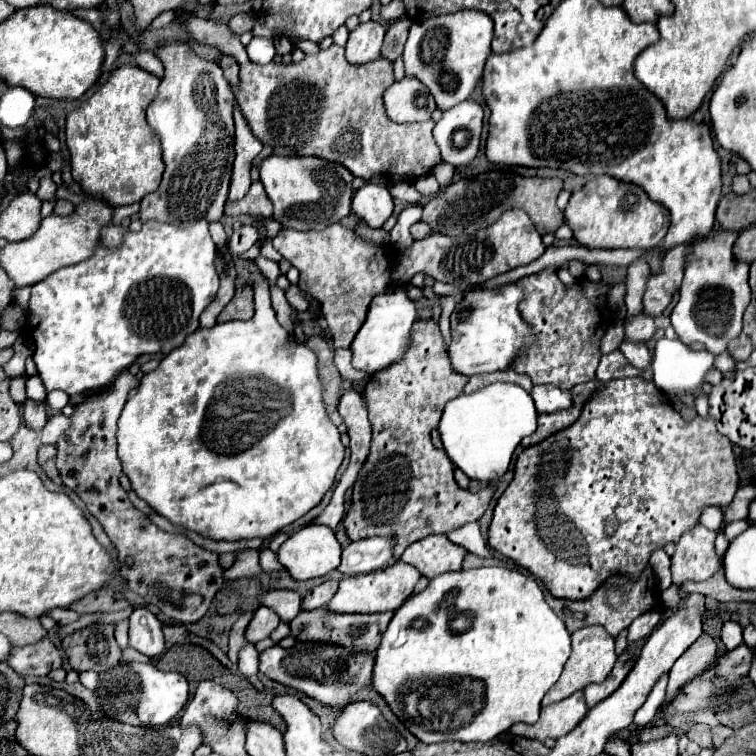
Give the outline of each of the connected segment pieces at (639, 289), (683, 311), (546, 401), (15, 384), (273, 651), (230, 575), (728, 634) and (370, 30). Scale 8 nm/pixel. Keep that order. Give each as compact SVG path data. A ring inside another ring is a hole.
M638 260L634 262L634 266L628 268L626 274L626 296L624 296L624 304L626 304L626 318L632 317L632 314L642 312L642 296L646 292L646 280L648 280L648 266L646 260Z
M712 230L710 236L690 242L690 256L686 256L680 300L670 314L672 326L684 344L700 342L712 354L726 352L728 342L742 332L742 316L750 304L748 264L738 262L732 254L736 238L738 232Z
M534 386L530 390L530 396L534 398L536 402L536 410L540 414L550 414L550 412L556 412L556 410L562 410L566 406L570 406L572 402L572 392L564 392L564 390L558 390L556 386Z
M16 376L16 378L10 378L10 396L22 404L26 400L26 390L24 390L24 382L26 382L26 376Z
M298 642L292 648L272 646L260 652L258 656L260 672L270 680L296 688L310 698L324 702L328 706L336 706L342 710L348 702L352 702L352 694L358 692L362 686L370 686L374 654L350 654L340 646L330 644L314 644L314 642Z
M242 550L236 554L234 564L224 572L224 580L236 580L236 578L252 578L260 572L258 564L258 550Z
M732 620L724 622L724 626L720 630L720 640L726 646L726 650L734 650L742 642L742 626Z
M370 20L366 24L358 24L346 42L346 58L352 64L368 64L380 56L380 48L384 42L384 28Z

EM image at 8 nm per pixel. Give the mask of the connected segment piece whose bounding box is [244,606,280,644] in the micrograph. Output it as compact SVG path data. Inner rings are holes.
M260 606L260 608L256 610L254 618L250 620L250 624L248 624L244 636L246 636L248 642L254 642L254 644L256 644L258 640L268 638L278 624L280 624L278 614L276 614L274 610L270 610L270 608L266 608L266 606Z

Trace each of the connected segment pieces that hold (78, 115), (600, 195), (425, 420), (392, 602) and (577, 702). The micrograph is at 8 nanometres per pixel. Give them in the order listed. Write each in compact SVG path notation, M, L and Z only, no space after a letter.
M124 64L116 68L108 82L66 118L66 144L70 150L72 176L84 194L98 196L112 206L140 202L158 188L164 162L162 148L146 122L146 108L158 92L158 78L146 70Z
M594 176L570 196L564 210L564 220L572 228L574 238L584 248L642 248L650 250L664 240L670 214L662 204L652 202L636 184L626 184L610 176Z
M416 320L410 332L410 344L402 354L402 358L370 376L362 396L366 398L368 418L372 422L372 452L366 460L366 468L360 470L358 482L354 484L352 504L344 518L346 534L350 540L388 536L400 548L400 556L402 556L402 552L410 544L430 534L444 534L446 530L456 530L468 522L478 522L484 516L496 492L496 486L490 484L488 488L476 494L462 490L454 480L450 458L446 456L446 452L436 450L430 440L430 432L438 426L446 402L458 398L466 382L468 382L466 376L450 368L444 338L434 320Z
M398 560L396 564L392 564L384 570L378 570L378 572L342 578L338 592L328 602L328 608L334 610L334 612L358 612L358 614L396 610L396 608L402 606L402 602L406 598L410 598L410 594L414 592L414 586L416 586L418 580L420 580L420 572L414 566Z
M574 692L566 700L550 704L540 710L540 720L536 724L514 724L510 732L514 736L544 742L546 738L562 738L586 716L588 708L582 692Z

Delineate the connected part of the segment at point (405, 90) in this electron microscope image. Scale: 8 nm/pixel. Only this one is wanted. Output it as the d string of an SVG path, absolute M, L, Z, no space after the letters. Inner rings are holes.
M402 78L384 92L384 108L394 122L428 120L436 110L434 96L416 78Z

